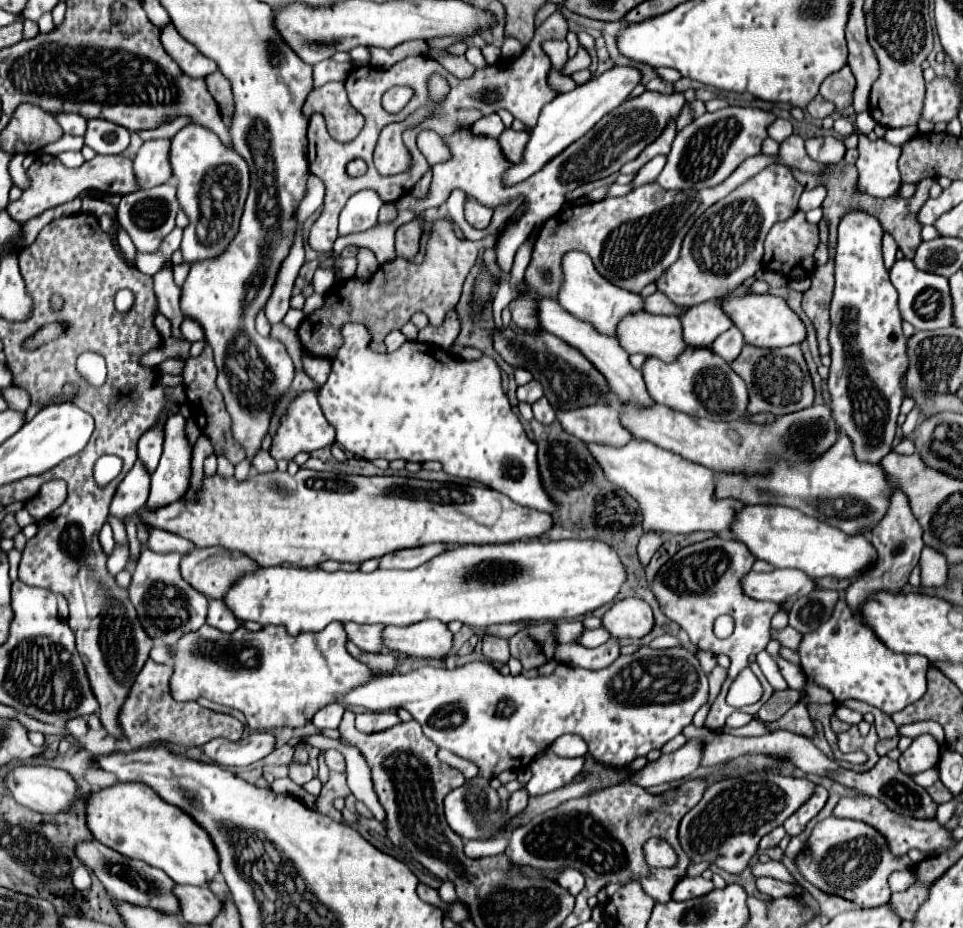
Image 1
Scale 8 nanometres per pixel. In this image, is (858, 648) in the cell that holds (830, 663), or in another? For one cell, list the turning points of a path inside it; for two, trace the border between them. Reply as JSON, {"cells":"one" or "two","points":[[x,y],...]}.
{"cells":"one","points":[[832,677]]}

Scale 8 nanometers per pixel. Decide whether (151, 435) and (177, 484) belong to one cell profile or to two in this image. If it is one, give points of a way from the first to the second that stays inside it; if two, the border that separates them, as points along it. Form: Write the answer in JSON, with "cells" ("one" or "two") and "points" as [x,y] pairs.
{"cells":"two","points":[[151,475],[156,471],[160,458],[163,454],[163,443],[165,436],[164,428]]}

